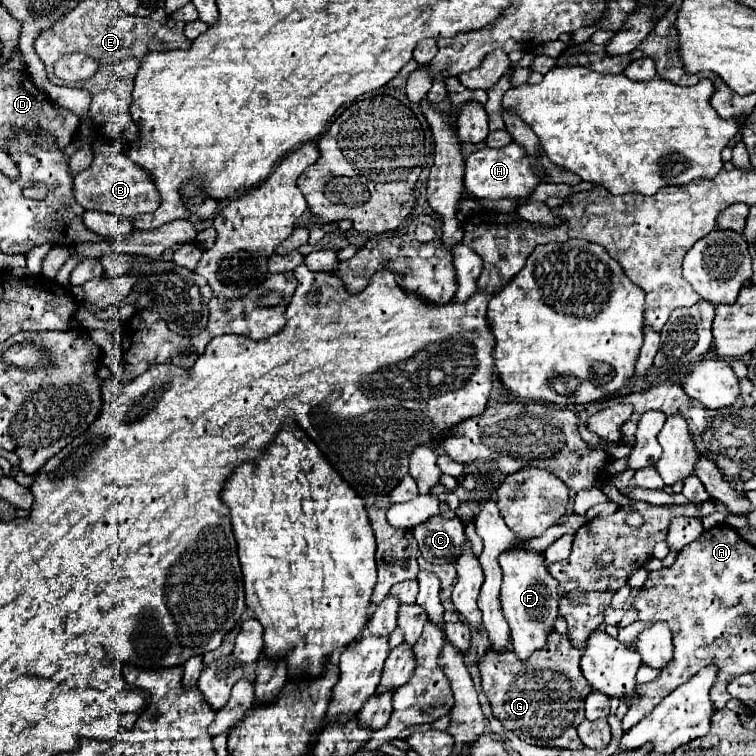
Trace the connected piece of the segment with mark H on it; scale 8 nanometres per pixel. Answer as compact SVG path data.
M515 142L493 150L493 148L481 148L473 154L469 154L469 158L465 160L465 176L463 176L463 184L465 184L465 192L475 196L475 198L487 198L487 200L503 200L503 198L527 198L535 186L541 182L535 174L533 174L533 158L525 156L525 150L521 146L517 146Z

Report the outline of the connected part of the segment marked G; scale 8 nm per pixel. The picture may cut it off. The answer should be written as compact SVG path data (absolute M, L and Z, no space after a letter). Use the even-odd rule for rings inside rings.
M551 632L547 638L547 648L535 652L529 660L521 662L517 660L517 656L513 654L513 648L509 646L509 652L505 656L495 654L493 650L487 652L487 656L481 660L479 668L481 668L481 684L483 684L483 692L487 696L487 700L491 702L493 708L493 716L499 718L503 722L503 726L507 730L511 730L513 734L517 734L521 740L525 740L527 744L535 744L535 746L557 746L557 748L569 748L569 750L577 750L581 748L581 740L577 736L577 726L579 722L585 720L585 698L587 694L593 690L589 686L589 682L583 678L581 674L581 650L573 648L569 644L567 636L561 636L557 632Z

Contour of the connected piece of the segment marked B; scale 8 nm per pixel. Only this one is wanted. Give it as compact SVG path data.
M108 139L93 142L93 162L89 168L81 170L73 178L73 198L85 210L103 210L121 214L129 220L135 220L141 214L155 212L159 206L159 194L153 184L151 174L141 166L131 162L123 151L122 144Z

